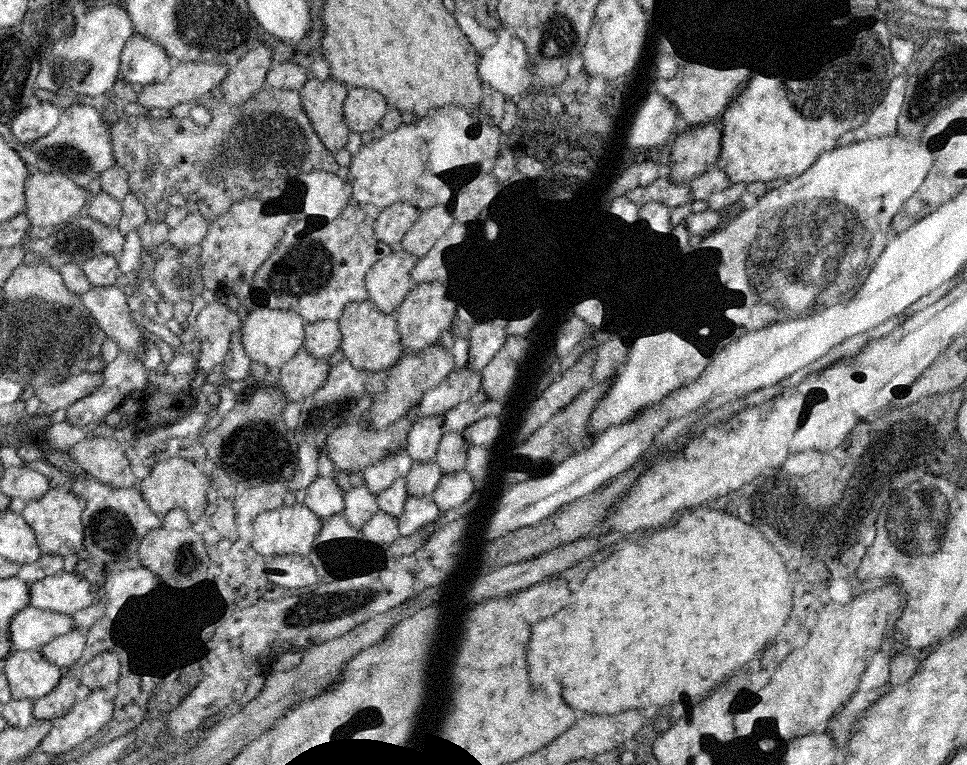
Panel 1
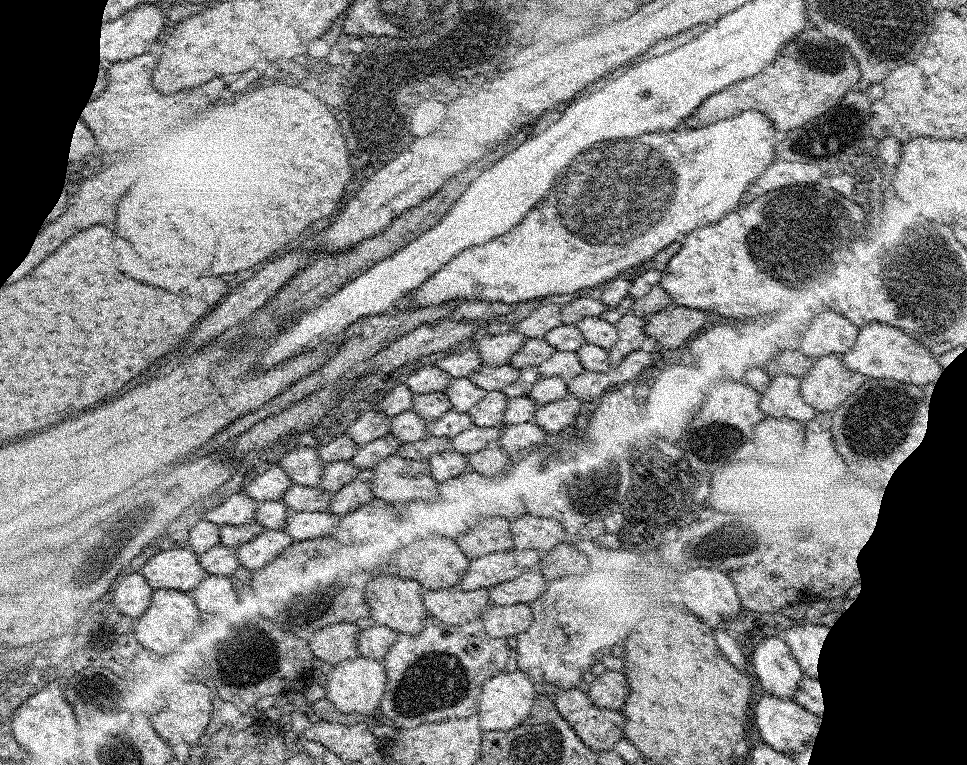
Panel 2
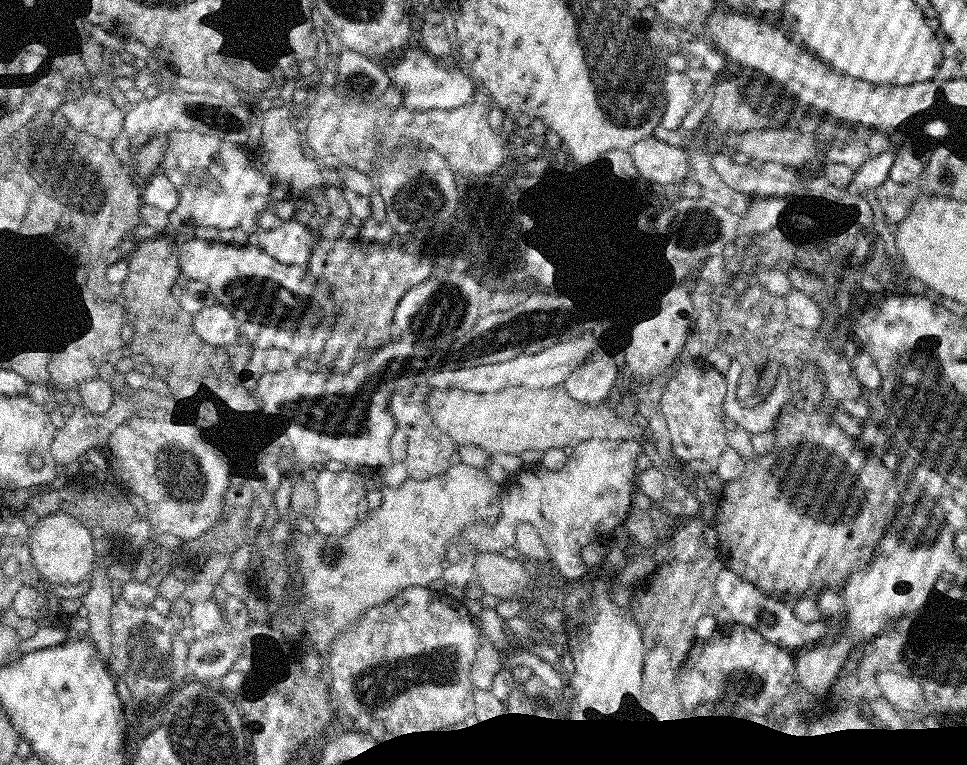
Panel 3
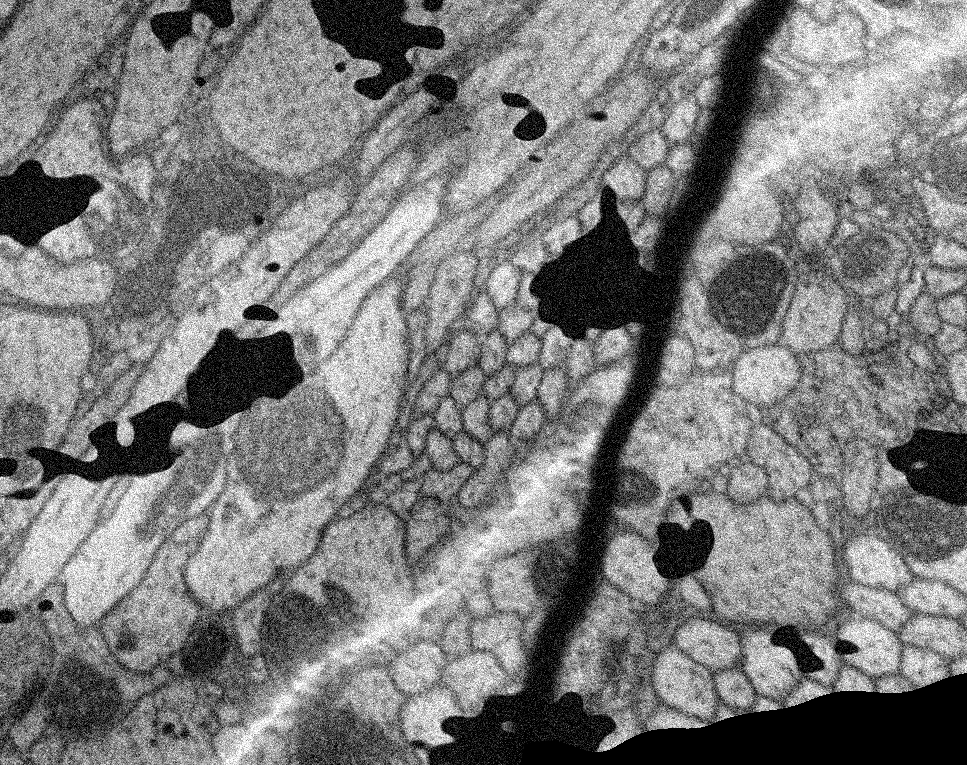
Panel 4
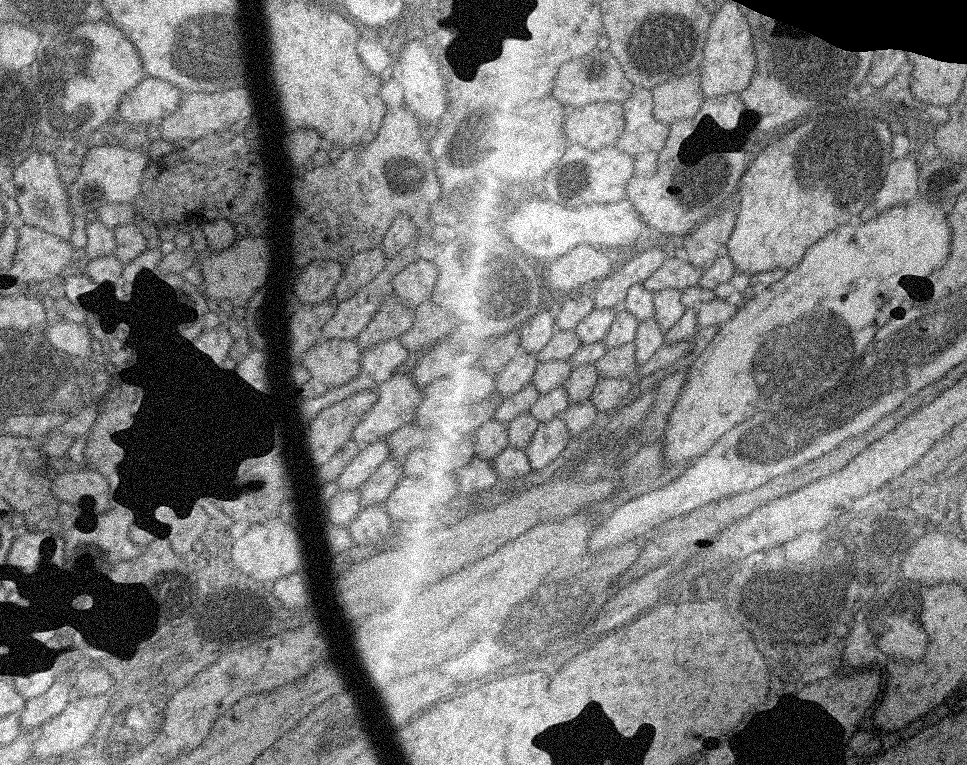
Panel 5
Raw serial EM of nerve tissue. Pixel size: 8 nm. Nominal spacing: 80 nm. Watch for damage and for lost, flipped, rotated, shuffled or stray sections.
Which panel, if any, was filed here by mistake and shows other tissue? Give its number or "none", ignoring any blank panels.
3

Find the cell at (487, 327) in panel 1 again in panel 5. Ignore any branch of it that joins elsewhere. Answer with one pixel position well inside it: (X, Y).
(439, 361)

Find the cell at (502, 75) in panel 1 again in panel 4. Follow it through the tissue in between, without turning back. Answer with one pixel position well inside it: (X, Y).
(630, 562)

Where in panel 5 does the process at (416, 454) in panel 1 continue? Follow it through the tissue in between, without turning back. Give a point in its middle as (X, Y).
(365, 464)

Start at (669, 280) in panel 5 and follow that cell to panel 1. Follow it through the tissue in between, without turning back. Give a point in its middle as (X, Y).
(671, 194)

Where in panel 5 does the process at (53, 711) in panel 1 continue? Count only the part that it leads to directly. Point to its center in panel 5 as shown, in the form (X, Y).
(37, 710)

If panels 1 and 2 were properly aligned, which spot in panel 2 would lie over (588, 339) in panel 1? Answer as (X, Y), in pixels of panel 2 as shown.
(458, 347)

